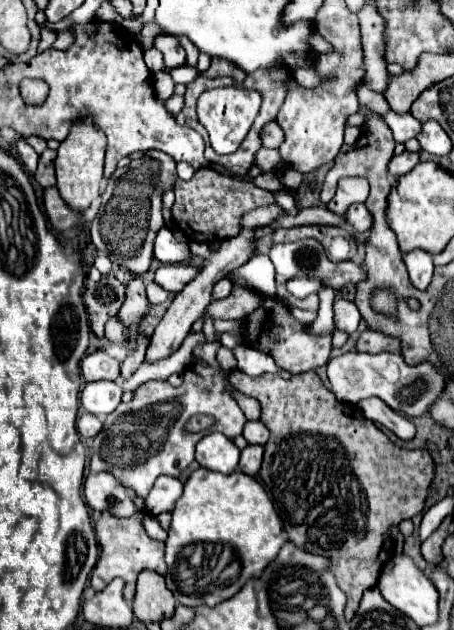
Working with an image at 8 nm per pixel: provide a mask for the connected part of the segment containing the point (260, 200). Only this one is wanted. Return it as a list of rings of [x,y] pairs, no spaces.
[[[212,168],[196,170],[194,178],[188,182],[176,180],[174,194],[176,194],[176,202],[172,206],[172,216],[176,226],[190,242],[206,242],[206,244],[216,240],[220,242],[238,234],[238,230],[242,230],[240,228],[242,214],[256,210],[258,206],[276,204],[276,192],[268,192],[258,186],[252,186],[252,182],[242,182],[242,180],[222,176]]]

